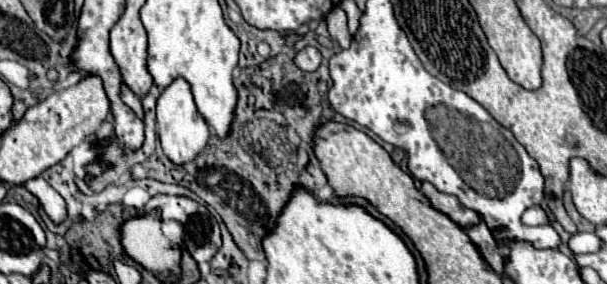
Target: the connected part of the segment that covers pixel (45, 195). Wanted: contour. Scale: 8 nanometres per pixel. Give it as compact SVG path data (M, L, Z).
M37 176L37 178L29 180L25 186L27 186L27 190L31 194L35 194L39 198L39 202L43 204L43 210L47 212L47 216L55 224L61 224L61 222L67 220L67 204L65 204L65 200L47 184L47 180L43 176Z

